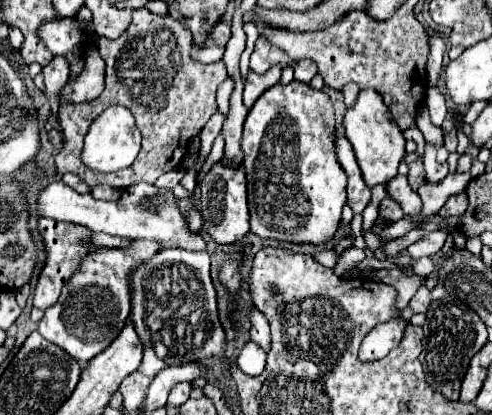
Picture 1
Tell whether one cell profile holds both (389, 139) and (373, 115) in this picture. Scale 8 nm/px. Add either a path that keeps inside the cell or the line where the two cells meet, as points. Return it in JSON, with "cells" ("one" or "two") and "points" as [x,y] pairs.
{"cells":"one","points":[[377,131]]}

